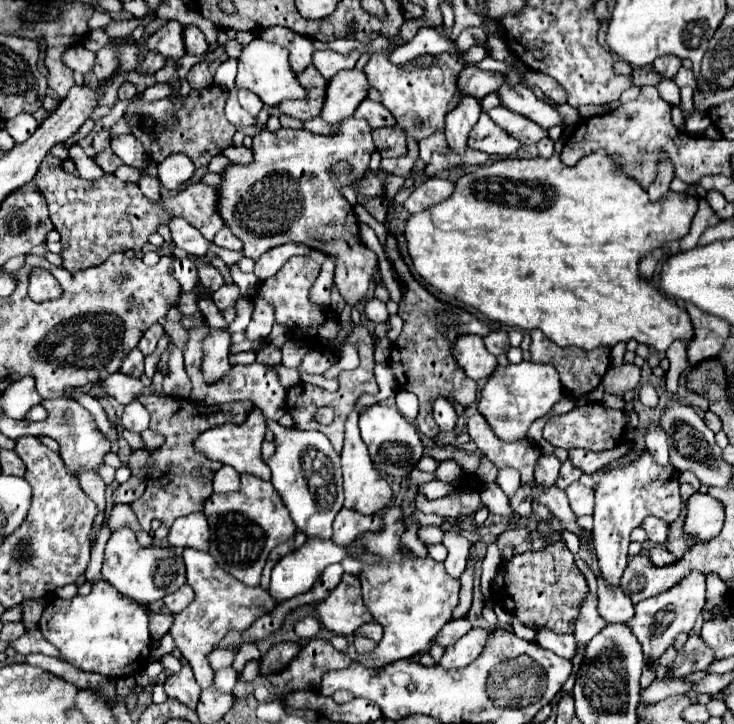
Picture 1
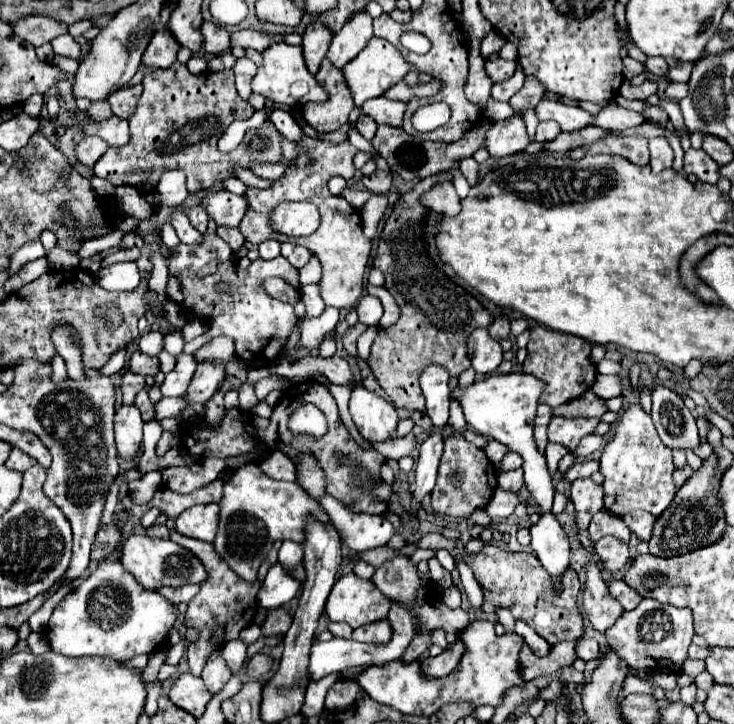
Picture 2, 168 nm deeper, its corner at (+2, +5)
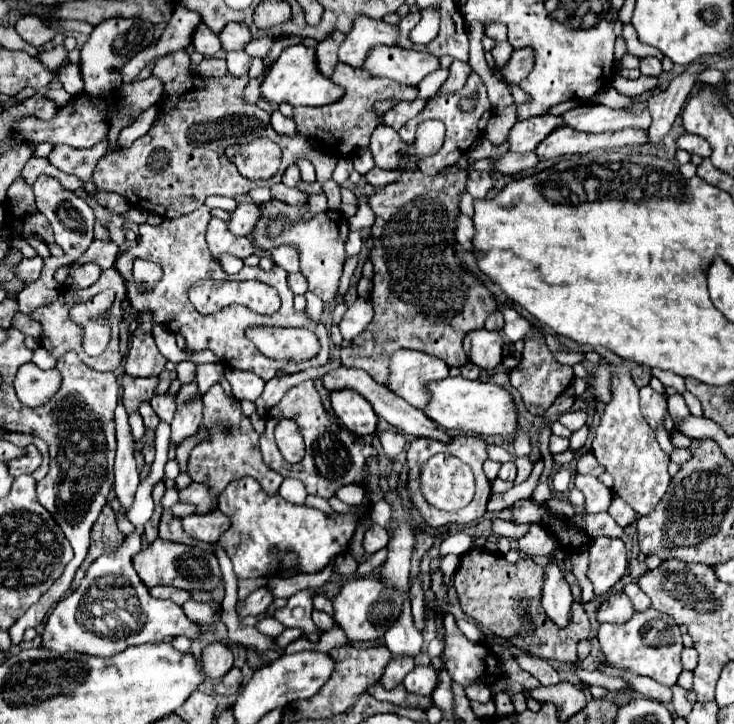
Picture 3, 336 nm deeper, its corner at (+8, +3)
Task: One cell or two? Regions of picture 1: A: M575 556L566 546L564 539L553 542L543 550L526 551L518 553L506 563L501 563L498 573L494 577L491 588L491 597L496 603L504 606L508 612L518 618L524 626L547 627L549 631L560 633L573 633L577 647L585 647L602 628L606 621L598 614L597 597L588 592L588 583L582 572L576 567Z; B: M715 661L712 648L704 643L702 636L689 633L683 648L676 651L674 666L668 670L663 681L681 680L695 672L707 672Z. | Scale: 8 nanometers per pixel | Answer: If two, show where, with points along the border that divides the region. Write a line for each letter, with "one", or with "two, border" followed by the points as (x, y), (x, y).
A: two, border (588, 592), (573, 623), (573, 632)
B: one

